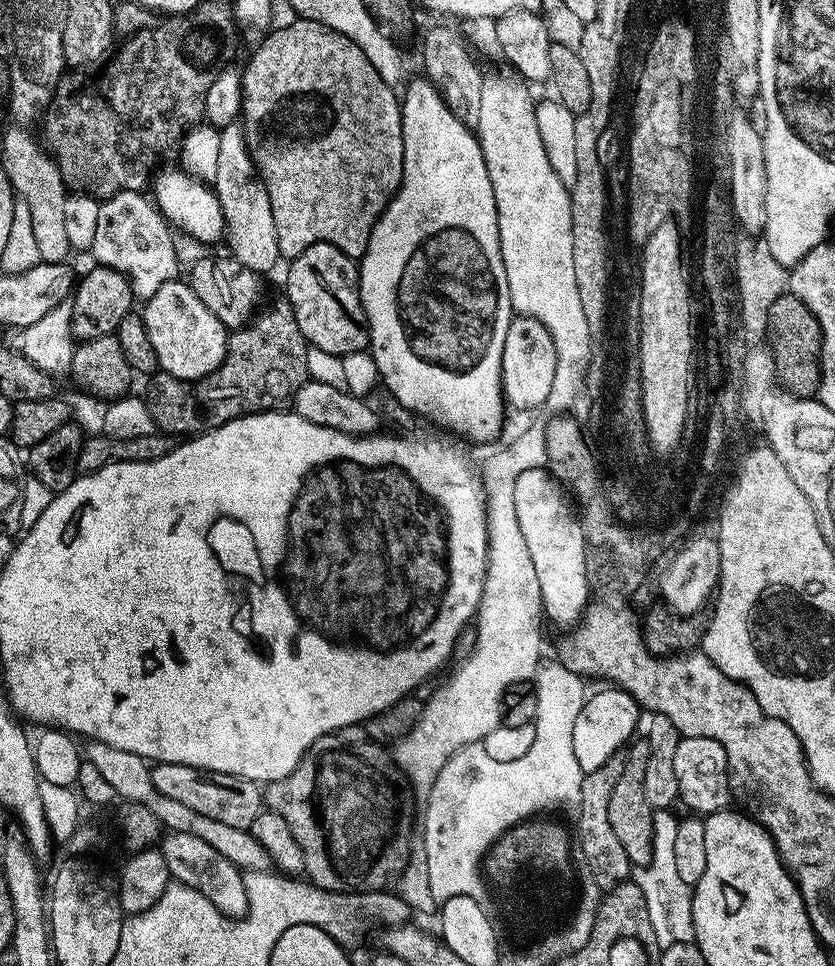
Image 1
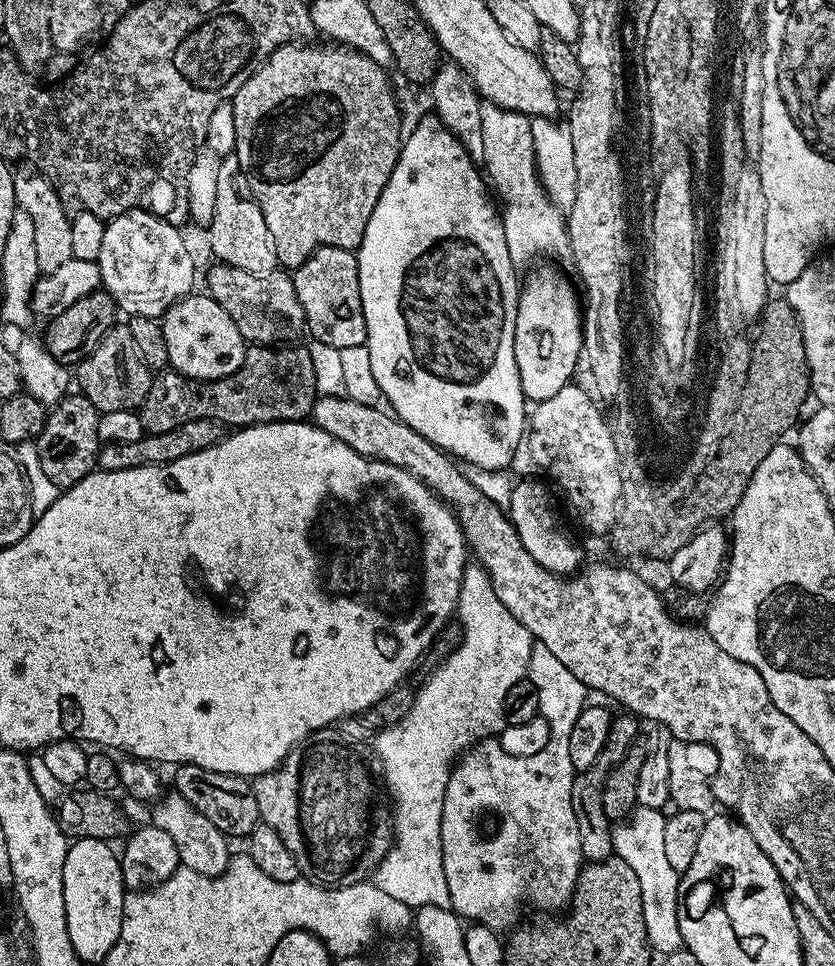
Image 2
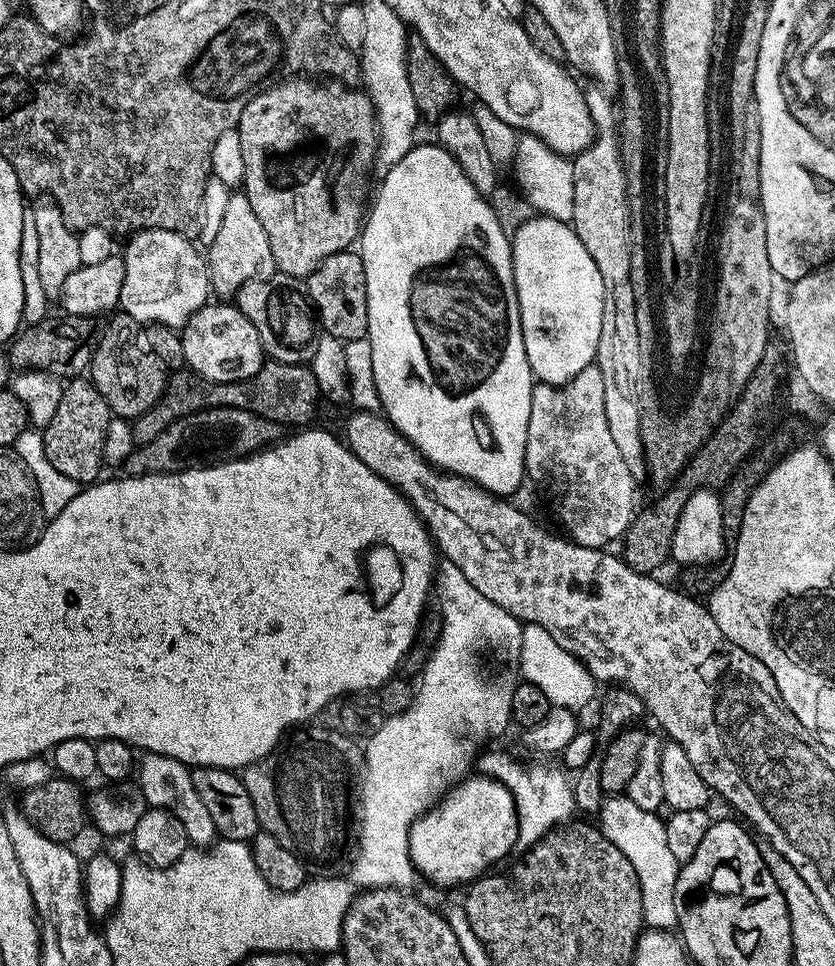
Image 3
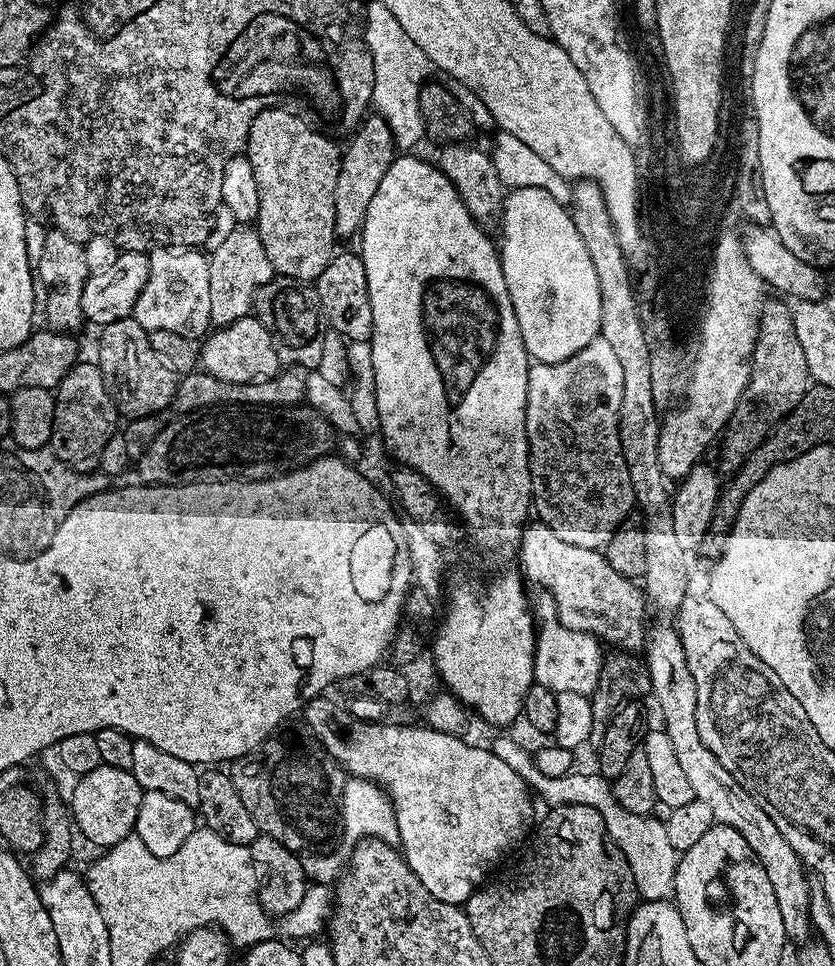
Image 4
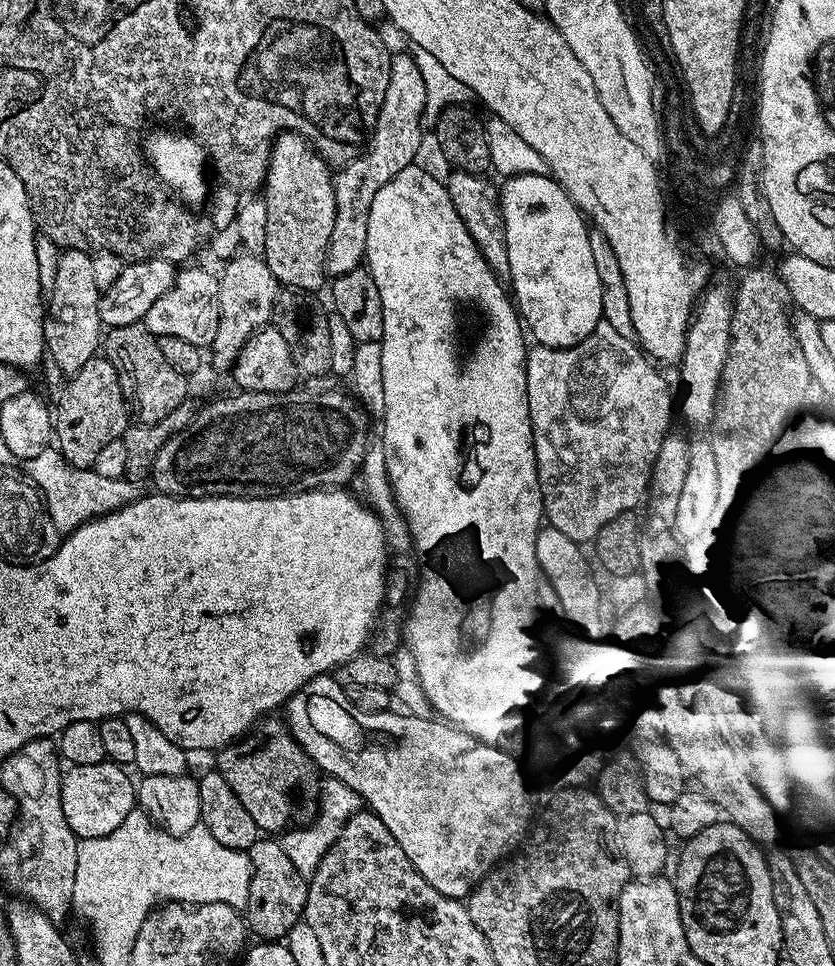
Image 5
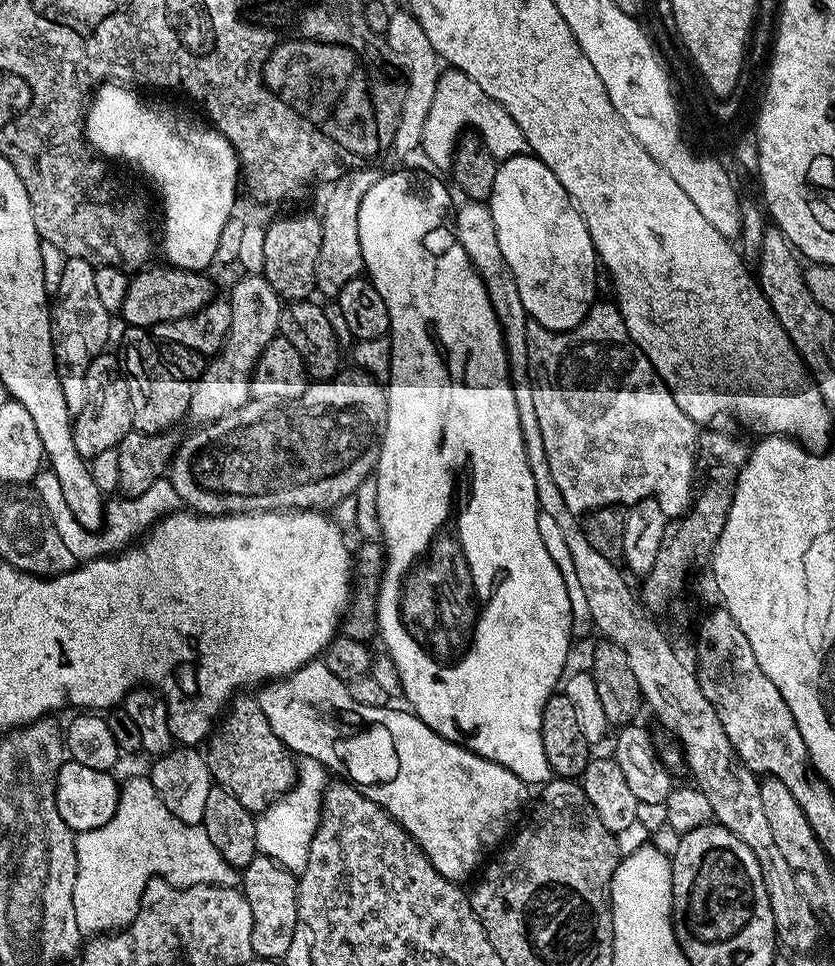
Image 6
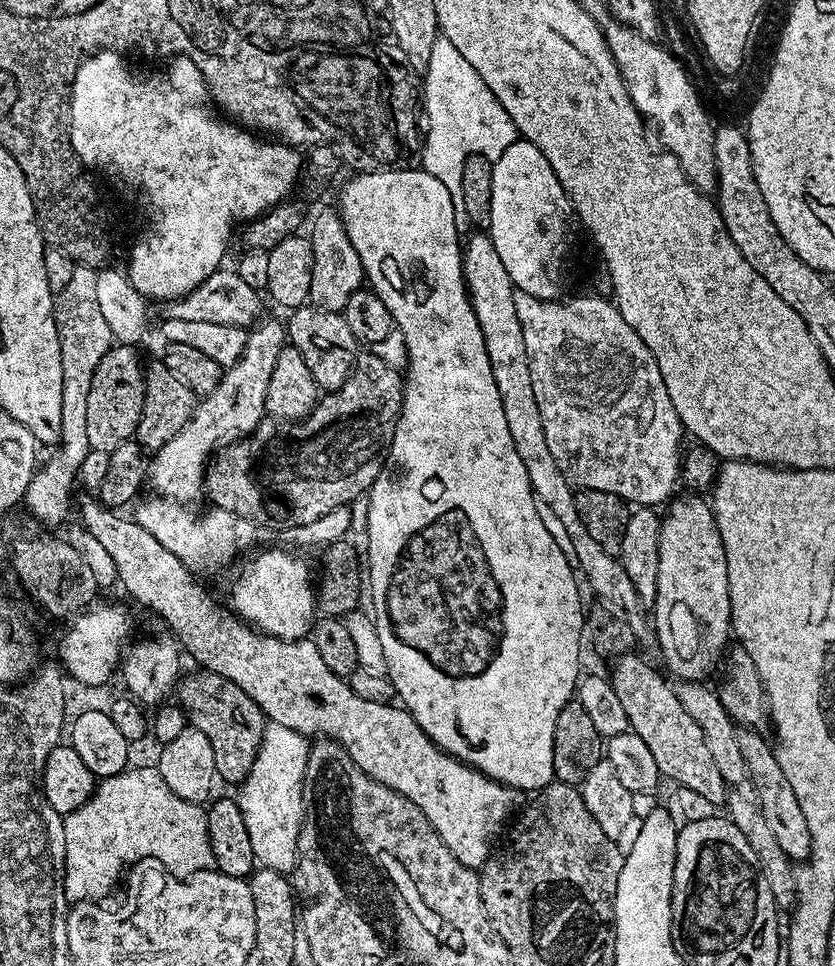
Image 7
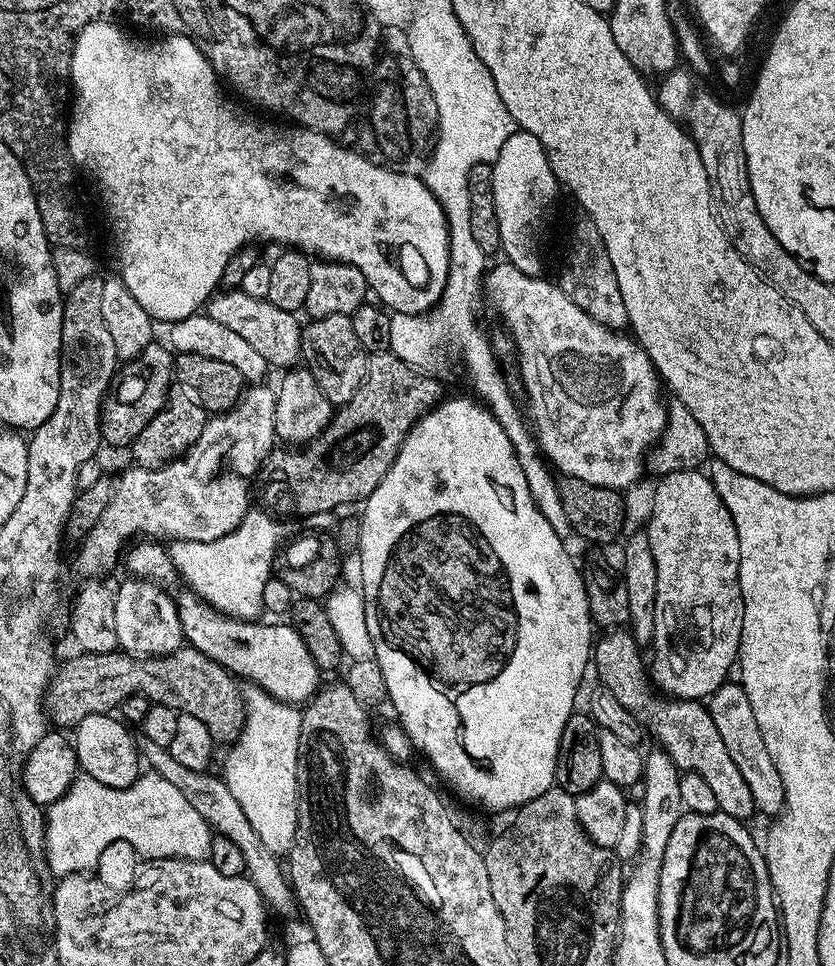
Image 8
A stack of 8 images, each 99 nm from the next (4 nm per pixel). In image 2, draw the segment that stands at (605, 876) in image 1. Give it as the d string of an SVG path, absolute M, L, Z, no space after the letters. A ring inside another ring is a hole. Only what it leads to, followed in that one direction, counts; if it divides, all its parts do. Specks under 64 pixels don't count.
M632 714L613 715L610 734L606 734L606 743L602 745L602 751L598 758L594 758L591 766L586 766L586 770L577 772L574 778L574 786L570 790L570 802L574 802L574 818L578 818L578 835L582 838L582 854L585 861L595 862L609 859L613 855L612 851L612 829L613 821L609 820L606 810L602 810L602 790L606 778L626 758L632 744L637 743L640 732L641 721Z

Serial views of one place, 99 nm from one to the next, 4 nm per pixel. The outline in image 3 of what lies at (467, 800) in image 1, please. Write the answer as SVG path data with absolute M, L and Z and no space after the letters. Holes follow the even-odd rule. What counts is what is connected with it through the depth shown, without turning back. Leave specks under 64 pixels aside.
M524 624L520 639L520 672L527 683L538 686L542 694L546 694L549 705L558 708L581 710L597 695L598 681L590 674L575 656L569 654L558 642L554 642L554 634L537 624ZM492 752L488 761L477 759L474 768L477 773L487 773L493 780L500 780L510 790L516 803L518 841L521 845L537 844L547 832L567 825L573 819L572 812L574 813L576 803L572 797L572 784L564 781L565 773L559 767L556 769L548 764L519 764L504 752Z

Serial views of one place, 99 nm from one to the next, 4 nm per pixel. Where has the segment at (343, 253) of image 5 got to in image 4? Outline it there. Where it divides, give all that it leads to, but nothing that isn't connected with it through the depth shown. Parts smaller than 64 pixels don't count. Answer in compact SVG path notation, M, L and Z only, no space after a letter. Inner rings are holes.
M369 115L361 123L360 127L356 129L351 139L347 141L347 143L349 142L348 148L346 144L346 147L343 149L338 182L334 186L334 226L336 227L337 237L352 236L355 232L357 235L363 229L366 210L370 210L370 201L378 190L378 182L382 182L386 170L392 165L392 161L398 155L398 145L393 125L391 123L388 125L386 120L383 115Z

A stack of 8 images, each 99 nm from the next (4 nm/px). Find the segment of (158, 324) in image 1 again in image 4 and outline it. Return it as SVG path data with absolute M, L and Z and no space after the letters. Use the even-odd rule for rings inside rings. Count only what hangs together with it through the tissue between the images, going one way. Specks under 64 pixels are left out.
M252 314L238 318L238 322L233 324L209 331L203 344L198 352L199 363L203 371L209 372L222 382L231 384L262 382L274 378L282 368L278 354L274 350L270 330L266 330L266 326L262 326L262 322Z

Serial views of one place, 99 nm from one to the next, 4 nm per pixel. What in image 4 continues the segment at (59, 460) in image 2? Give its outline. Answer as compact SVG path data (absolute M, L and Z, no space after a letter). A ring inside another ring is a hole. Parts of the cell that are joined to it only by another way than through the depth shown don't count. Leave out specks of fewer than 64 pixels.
M77 362L54 390L54 426L50 447L66 466L79 472L94 472L100 467L102 450L112 436L117 435L118 413L116 404L95 363Z

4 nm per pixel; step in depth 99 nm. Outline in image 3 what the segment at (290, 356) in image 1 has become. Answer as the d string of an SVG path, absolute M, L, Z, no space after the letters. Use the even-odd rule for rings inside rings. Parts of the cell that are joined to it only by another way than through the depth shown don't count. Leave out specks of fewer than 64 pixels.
M269 359L262 366L262 370L258 370L258 374L238 384L215 384L203 380L191 370L176 370L169 375L159 402L135 417L131 426L137 445L154 442L154 438L158 438L158 434L162 434L166 426L204 408L241 408L250 410L262 418L270 418L281 426L308 426L315 421L312 419L316 416L316 403L321 403L321 400L319 386L316 385L314 374L308 364L283 364Z

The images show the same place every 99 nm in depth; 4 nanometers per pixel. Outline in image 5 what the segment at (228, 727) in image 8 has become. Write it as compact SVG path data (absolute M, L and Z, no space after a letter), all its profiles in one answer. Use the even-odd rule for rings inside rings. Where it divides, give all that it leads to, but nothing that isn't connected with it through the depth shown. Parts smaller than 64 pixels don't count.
M268 718L259 725L260 733L245 735L215 753L215 771L226 778L230 790L238 794L238 802L246 806L250 818L261 833L280 834L293 826L303 826L315 819L320 801L322 773L316 763L302 750L291 732L276 718Z

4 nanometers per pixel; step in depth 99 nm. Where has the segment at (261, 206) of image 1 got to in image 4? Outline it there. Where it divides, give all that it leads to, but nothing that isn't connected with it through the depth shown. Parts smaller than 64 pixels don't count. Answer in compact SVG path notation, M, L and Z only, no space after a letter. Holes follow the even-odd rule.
M237 226L208 256L210 270L210 318L212 324L223 326L238 322L238 318L253 311L256 292L274 278L270 258L262 250L260 235L248 226Z

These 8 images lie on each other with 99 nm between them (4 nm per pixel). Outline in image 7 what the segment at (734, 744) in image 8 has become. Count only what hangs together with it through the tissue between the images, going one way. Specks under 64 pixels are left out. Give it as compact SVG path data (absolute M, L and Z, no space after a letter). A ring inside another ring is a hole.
M756 730L737 731L738 750L742 750L742 758L746 762L746 770L750 774L750 782L754 782L754 790L758 790L758 802L762 802L762 814L778 846L787 854L789 860L799 862L811 857L812 839L810 826L806 826L806 817L802 815L802 805L794 794L794 789L786 779L782 766L778 766L776 749L771 743L763 740L761 733Z

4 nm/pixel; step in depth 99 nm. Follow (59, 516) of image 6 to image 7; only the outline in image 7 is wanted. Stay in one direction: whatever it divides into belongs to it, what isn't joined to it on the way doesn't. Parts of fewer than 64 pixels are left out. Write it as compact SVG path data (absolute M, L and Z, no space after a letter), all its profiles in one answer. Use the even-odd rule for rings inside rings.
M149 496L149 500L141 499L135 505L134 519L150 530L150 534L154 534L154 538L158 538L158 542L162 542L162 546L166 546L166 550L170 550L170 554L191 568L193 573L216 572L226 567L243 548L250 547L256 540L257 525L230 510L212 506L209 512L195 516L187 503L169 500L167 496Z

